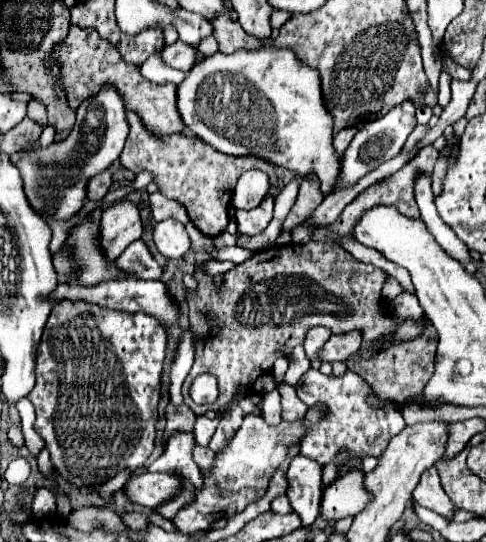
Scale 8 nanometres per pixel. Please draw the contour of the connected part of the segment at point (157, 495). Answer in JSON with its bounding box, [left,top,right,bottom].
[124,471,180,507]

